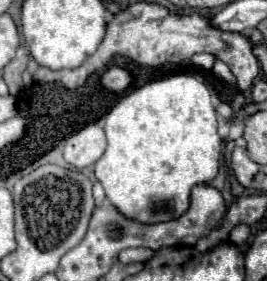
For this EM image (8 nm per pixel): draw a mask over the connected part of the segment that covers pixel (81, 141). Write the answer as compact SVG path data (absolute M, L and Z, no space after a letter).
M98 125L84 127L82 131L74 133L70 139L64 143L64 159L76 167L84 169L92 163L96 163L106 149L106 137L104 131Z

